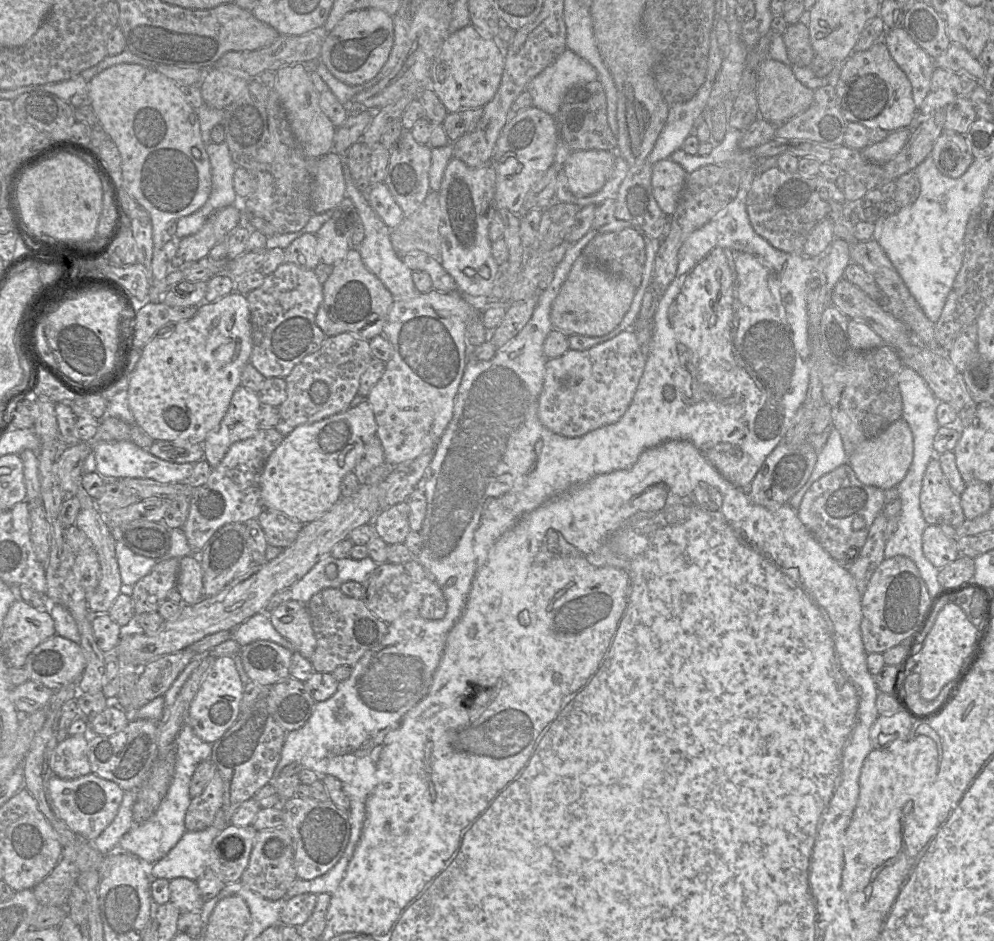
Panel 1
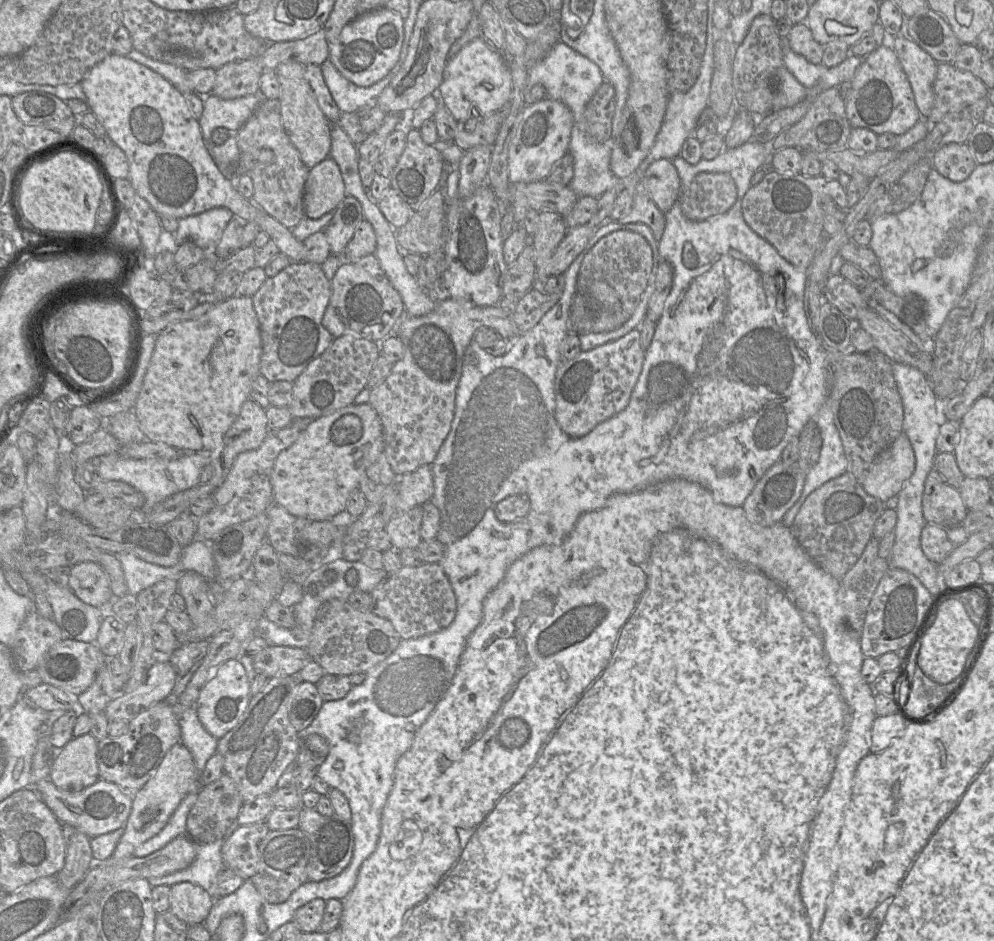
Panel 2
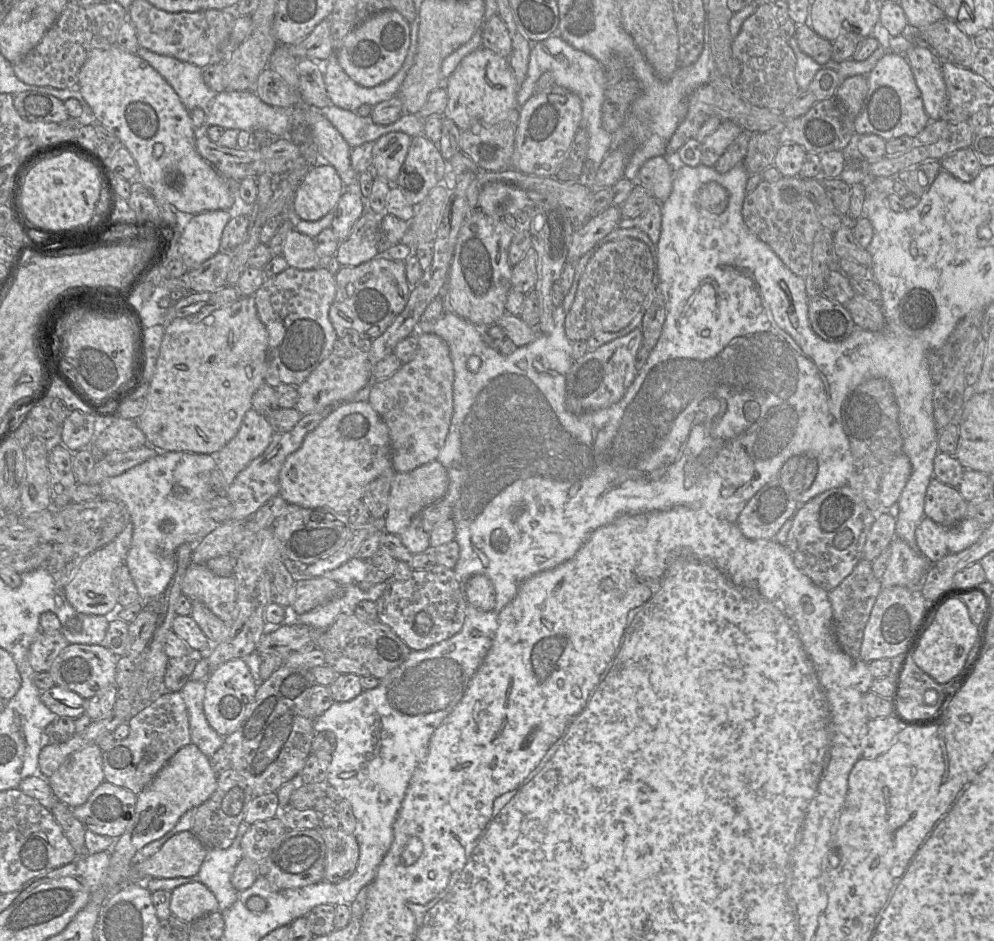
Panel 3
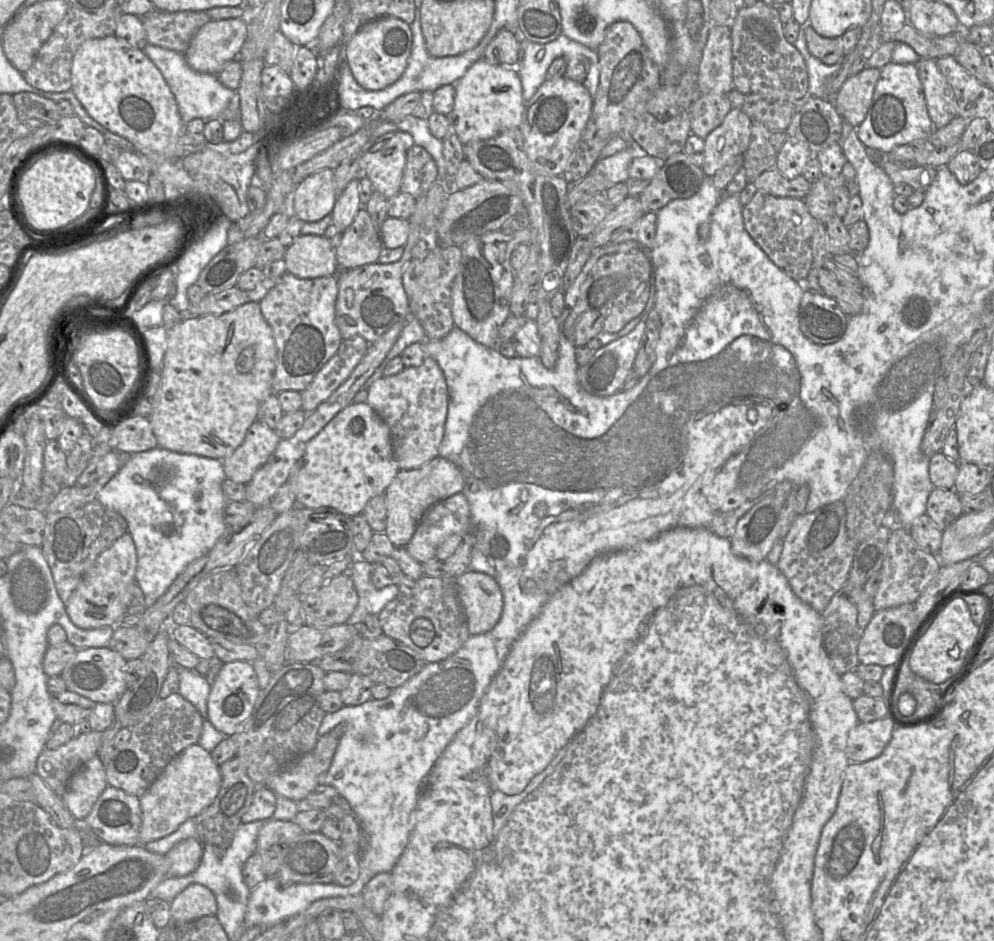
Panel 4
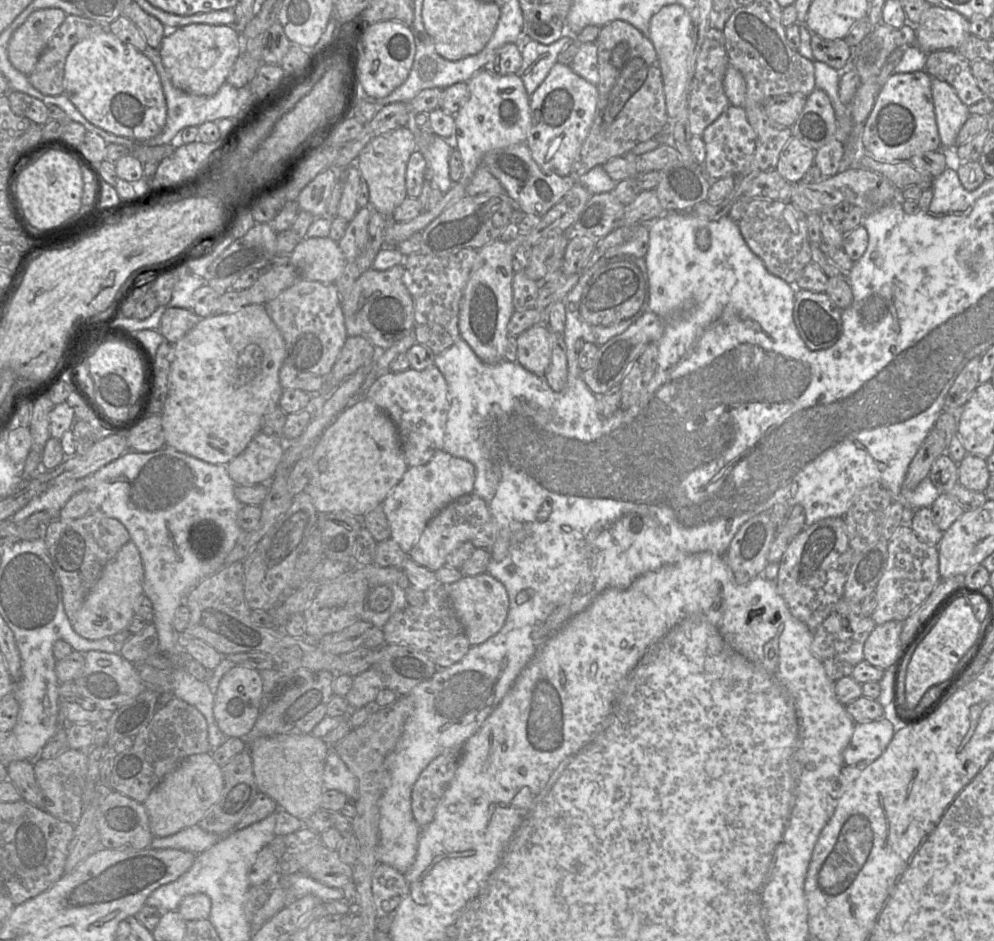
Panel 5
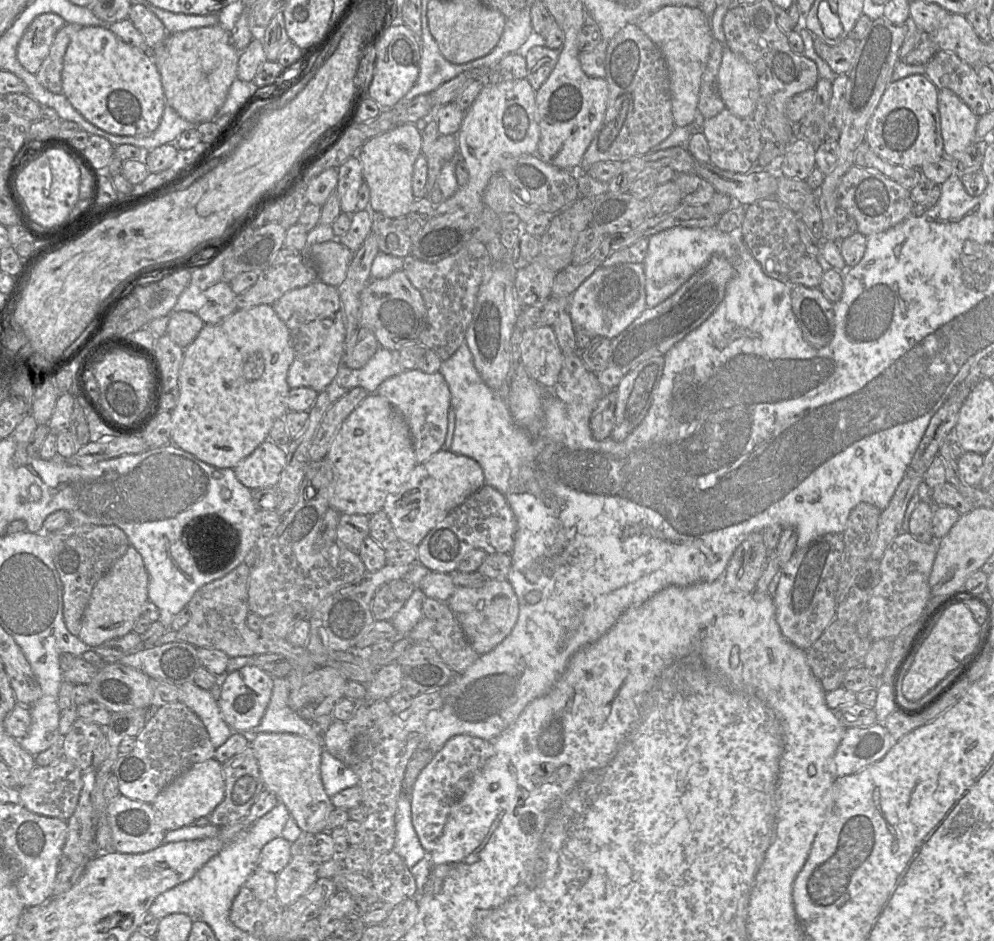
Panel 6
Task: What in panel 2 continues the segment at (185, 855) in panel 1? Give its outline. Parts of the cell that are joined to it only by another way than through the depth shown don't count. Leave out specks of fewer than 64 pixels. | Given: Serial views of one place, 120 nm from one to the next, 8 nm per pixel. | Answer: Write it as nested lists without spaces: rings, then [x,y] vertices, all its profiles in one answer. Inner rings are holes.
[[[224,839],[197,845],[197,854],[190,866],[183,870],[162,876],[149,878],[151,887],[159,885],[172,886],[189,881],[197,884],[215,898],[215,881],[217,875],[225,868],[221,855]]]

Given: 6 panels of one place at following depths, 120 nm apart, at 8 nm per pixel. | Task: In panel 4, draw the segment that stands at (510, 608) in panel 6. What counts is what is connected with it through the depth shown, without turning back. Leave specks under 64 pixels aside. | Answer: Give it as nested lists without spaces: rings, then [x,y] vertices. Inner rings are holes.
[[[472,569],[454,579],[470,636],[492,630],[504,605],[499,584],[491,576]]]

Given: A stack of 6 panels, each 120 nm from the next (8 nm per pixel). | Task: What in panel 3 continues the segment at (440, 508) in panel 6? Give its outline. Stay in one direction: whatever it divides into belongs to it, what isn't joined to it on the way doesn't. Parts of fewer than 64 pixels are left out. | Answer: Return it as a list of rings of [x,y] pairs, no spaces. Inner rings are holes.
[[[438,460],[410,472],[396,473],[391,484],[388,511],[385,516],[385,532],[400,535],[422,509],[444,498],[448,484],[448,473]]]

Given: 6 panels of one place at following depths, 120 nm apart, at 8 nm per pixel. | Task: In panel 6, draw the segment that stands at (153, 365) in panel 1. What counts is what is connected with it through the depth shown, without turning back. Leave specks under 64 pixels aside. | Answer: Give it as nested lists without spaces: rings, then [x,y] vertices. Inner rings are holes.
[[[271,305],[239,309],[219,324],[204,324],[196,339],[184,349],[184,356],[178,376],[179,400],[176,407],[170,411],[171,442],[210,466],[215,468],[235,468],[242,460],[252,454],[260,444],[269,439],[269,433],[274,422],[279,418],[285,417],[288,412],[287,400],[290,387],[287,383],[287,375],[293,360],[294,350],[291,345],[289,329],[278,317]]]

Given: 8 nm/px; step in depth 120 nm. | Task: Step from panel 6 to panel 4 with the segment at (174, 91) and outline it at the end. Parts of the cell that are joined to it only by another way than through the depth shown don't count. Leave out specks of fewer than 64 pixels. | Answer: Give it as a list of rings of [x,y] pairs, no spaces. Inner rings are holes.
[[[246,17],[210,20],[194,34],[184,52],[185,60],[197,72],[217,74],[228,61],[237,58],[246,36]]]

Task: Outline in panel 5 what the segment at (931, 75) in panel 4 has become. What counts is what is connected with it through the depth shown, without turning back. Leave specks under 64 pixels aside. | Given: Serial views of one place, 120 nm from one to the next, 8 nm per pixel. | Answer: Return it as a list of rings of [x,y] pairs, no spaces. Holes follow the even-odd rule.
[[[931,78],[931,90],[940,149],[954,150],[957,135],[971,114],[947,82]]]

